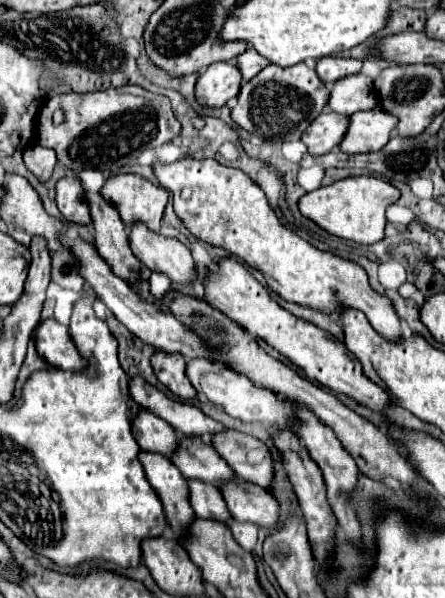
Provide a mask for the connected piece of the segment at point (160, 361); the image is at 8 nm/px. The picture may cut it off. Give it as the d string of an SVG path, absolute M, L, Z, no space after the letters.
M156 349L150 357L152 369L160 383L164 383L172 393L176 393L182 399L194 399L196 389L186 377L186 359L178 357L178 353L162 353L162 349Z

